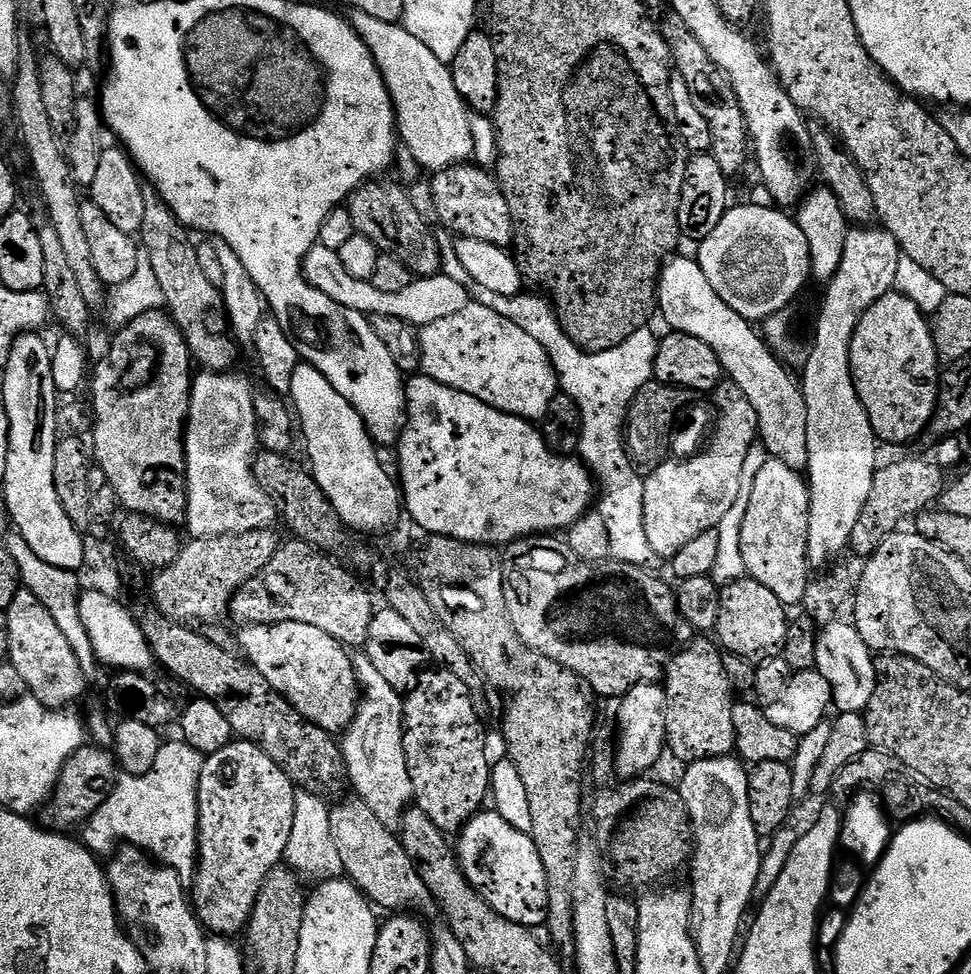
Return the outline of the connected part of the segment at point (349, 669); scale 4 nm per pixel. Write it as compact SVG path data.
M306 622L249 624L241 629L240 636L238 632L238 648L240 644L243 659L256 668L266 682L270 682L275 692L281 692L307 720L322 730L340 734L347 729L358 711L358 681L356 667L352 665L352 656L345 645L326 634L326 630L318 630L318 626L310 626Z

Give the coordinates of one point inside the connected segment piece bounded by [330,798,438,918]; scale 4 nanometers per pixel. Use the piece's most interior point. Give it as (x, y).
(373, 856)

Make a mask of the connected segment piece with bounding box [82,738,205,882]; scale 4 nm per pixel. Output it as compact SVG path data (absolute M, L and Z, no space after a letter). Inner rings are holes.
M183 739L161 743L160 760L154 770L144 776L121 775L116 788L106 802L83 825L83 843L93 854L111 853L116 840L151 854L161 865L173 868L184 882L196 875L198 863L198 833L200 830L200 803L196 787L205 757Z

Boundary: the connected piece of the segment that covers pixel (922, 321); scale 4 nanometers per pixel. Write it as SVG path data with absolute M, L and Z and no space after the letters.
M898 291L887 292L858 322L850 346L852 381L858 398L868 412L870 426L876 431L877 441L888 444L908 444L929 431L932 415L936 412L936 399L940 393L942 365L934 350L932 326L927 315Z

